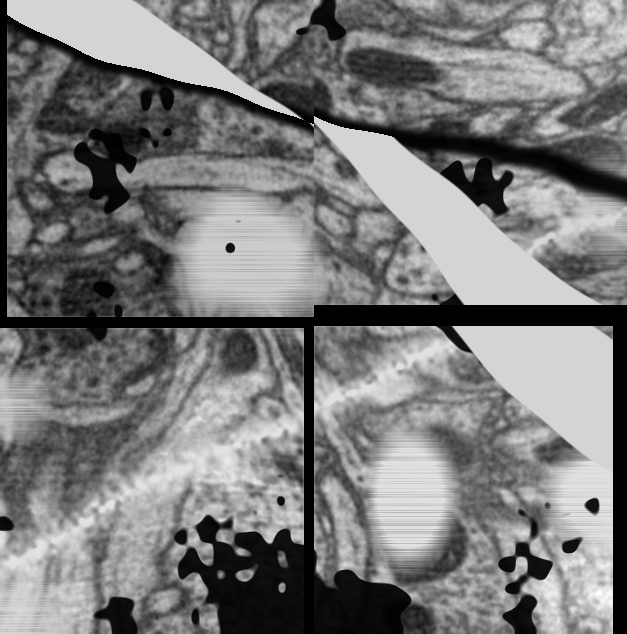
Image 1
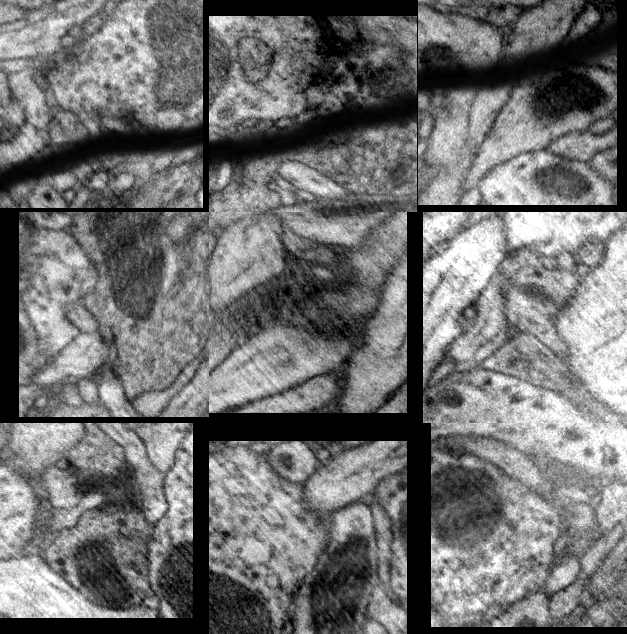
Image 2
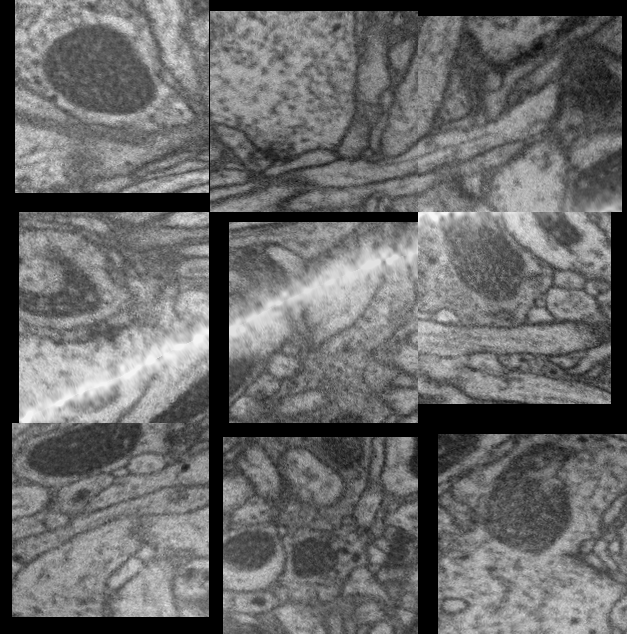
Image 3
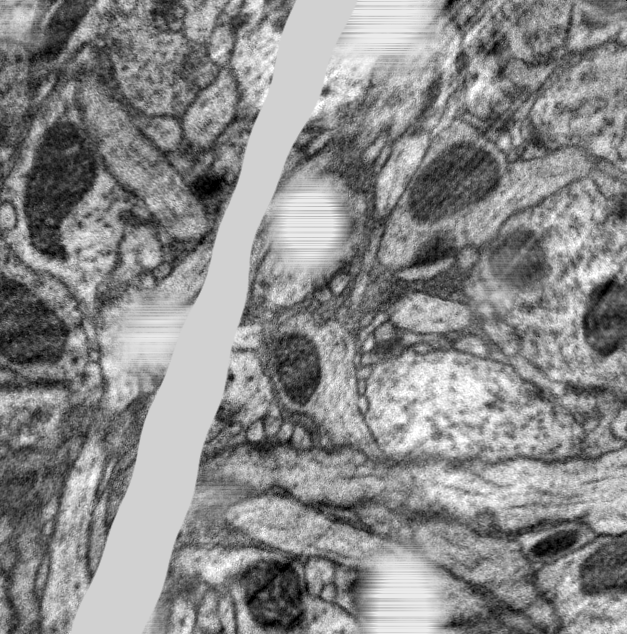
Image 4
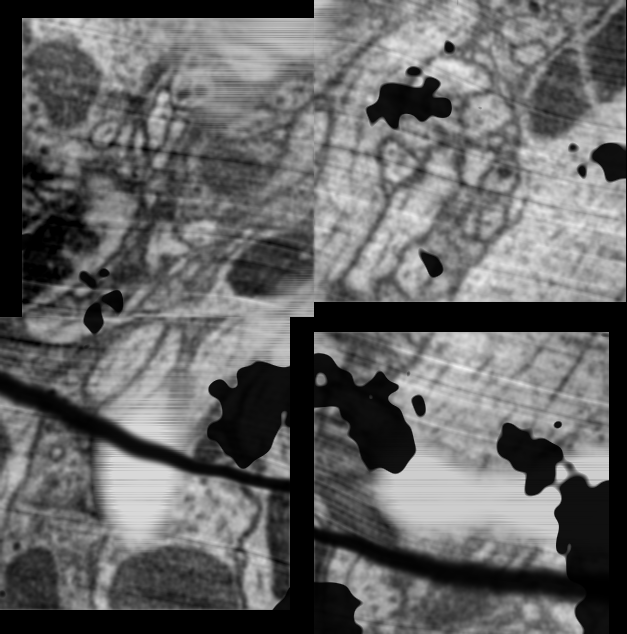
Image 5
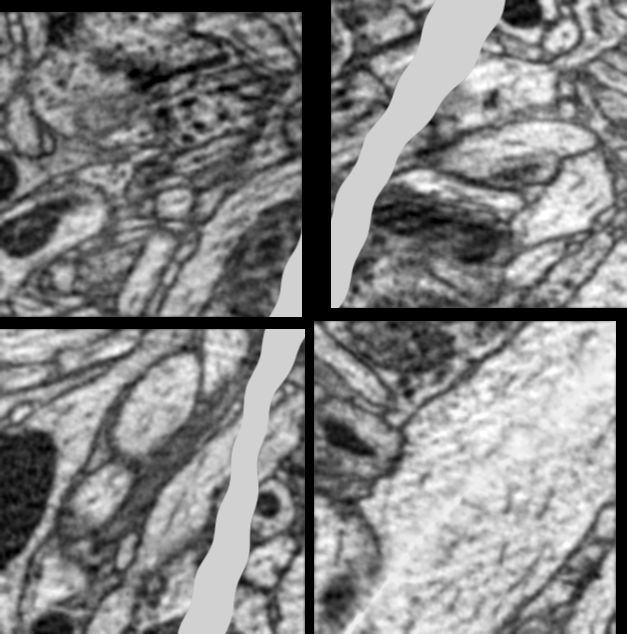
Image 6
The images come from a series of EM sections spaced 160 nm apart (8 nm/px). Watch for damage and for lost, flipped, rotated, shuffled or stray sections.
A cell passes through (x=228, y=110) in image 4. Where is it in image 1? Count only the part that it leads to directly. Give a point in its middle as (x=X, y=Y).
(x=73, y=172)

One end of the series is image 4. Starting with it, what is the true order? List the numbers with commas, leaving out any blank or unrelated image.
4, 1, 3, 2, 5, 6

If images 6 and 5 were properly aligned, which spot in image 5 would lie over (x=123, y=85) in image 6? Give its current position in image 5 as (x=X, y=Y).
(x=94, y=104)

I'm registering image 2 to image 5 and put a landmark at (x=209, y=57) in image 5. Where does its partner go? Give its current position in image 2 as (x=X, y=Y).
(x=358, y=89)

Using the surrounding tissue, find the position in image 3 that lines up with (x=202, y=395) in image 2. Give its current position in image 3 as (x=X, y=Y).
(x=379, y=159)

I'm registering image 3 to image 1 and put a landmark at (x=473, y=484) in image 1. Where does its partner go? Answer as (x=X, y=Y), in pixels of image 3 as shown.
(x=45, y=124)

